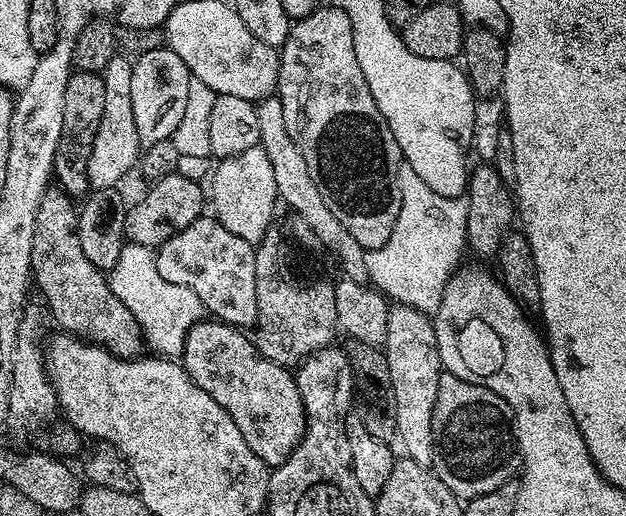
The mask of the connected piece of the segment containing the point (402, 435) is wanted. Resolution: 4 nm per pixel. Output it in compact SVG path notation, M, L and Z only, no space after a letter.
M394 303L389 310L384 350L394 390L392 409L396 413L397 442L402 443L406 450L403 452L409 459L430 467L434 461L432 417L436 409L440 377L444 374L440 349L436 345L434 320L427 312L412 309L403 303Z

